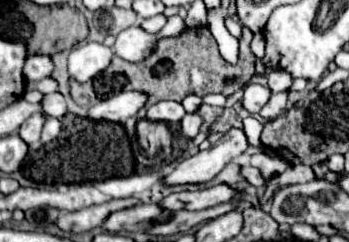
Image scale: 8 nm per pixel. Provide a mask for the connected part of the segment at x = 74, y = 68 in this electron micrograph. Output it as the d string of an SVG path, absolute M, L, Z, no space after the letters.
M86 43L72 49L68 57L68 73L74 81L88 81L102 73L112 59L112 49L102 43Z

